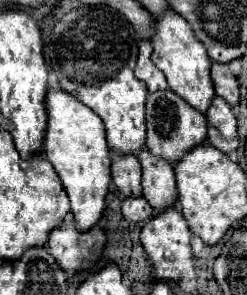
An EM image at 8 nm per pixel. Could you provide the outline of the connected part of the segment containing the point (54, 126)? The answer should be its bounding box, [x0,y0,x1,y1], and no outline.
[44,90,110,232]

